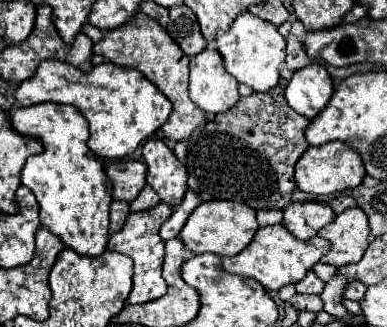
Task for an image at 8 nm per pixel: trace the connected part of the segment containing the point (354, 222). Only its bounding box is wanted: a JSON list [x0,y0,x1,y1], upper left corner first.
[318,207,370,267]

